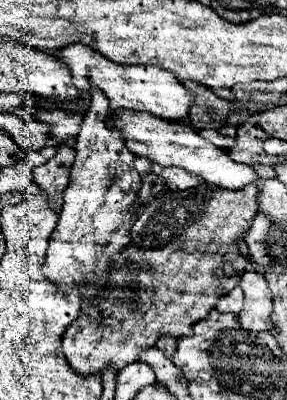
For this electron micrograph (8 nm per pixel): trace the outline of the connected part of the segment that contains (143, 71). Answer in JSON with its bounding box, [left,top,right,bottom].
[54,43,192,121]

